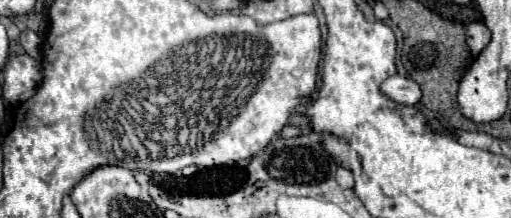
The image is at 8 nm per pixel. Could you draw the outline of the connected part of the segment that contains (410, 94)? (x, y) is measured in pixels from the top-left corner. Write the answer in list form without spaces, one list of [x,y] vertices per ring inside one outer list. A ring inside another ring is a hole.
[[[392,75],[382,85],[380,91],[386,95],[386,99],[398,103],[398,105],[416,105],[420,101],[420,87],[404,75]]]

